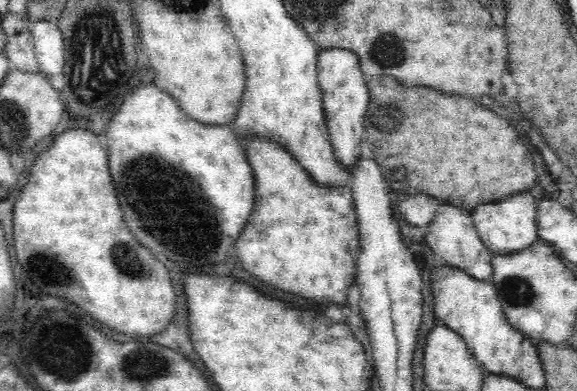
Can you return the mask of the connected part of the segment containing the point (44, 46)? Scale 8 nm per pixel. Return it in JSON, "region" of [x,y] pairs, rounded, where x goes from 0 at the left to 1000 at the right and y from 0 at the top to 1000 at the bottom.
{"region":[[[69,51],[54,61],[57,130],[68,179],[81,194],[107,187],[111,159],[109,97],[94,56]]]}

